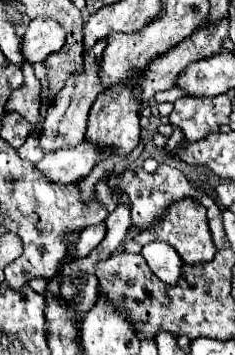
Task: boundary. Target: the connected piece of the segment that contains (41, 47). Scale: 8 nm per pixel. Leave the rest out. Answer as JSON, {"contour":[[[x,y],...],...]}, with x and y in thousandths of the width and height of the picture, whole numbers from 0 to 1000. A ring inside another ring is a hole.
{"contour":[[[145,51],[111,85],[102,118],[94,118],[94,146],[111,158],[111,175],[187,175],[213,152],[255,146],[272,130],[281,90],[272,79],[213,51]]]}

